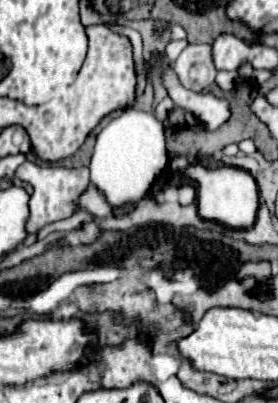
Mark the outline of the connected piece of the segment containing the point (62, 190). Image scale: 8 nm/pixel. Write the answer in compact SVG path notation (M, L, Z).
M25 162L17 170L17 178L33 186L33 194L29 198L29 218L27 218L27 234L37 234L47 224L65 220L73 216L79 206L79 196L89 188L89 168L67 168L57 164L45 164L43 166Z

